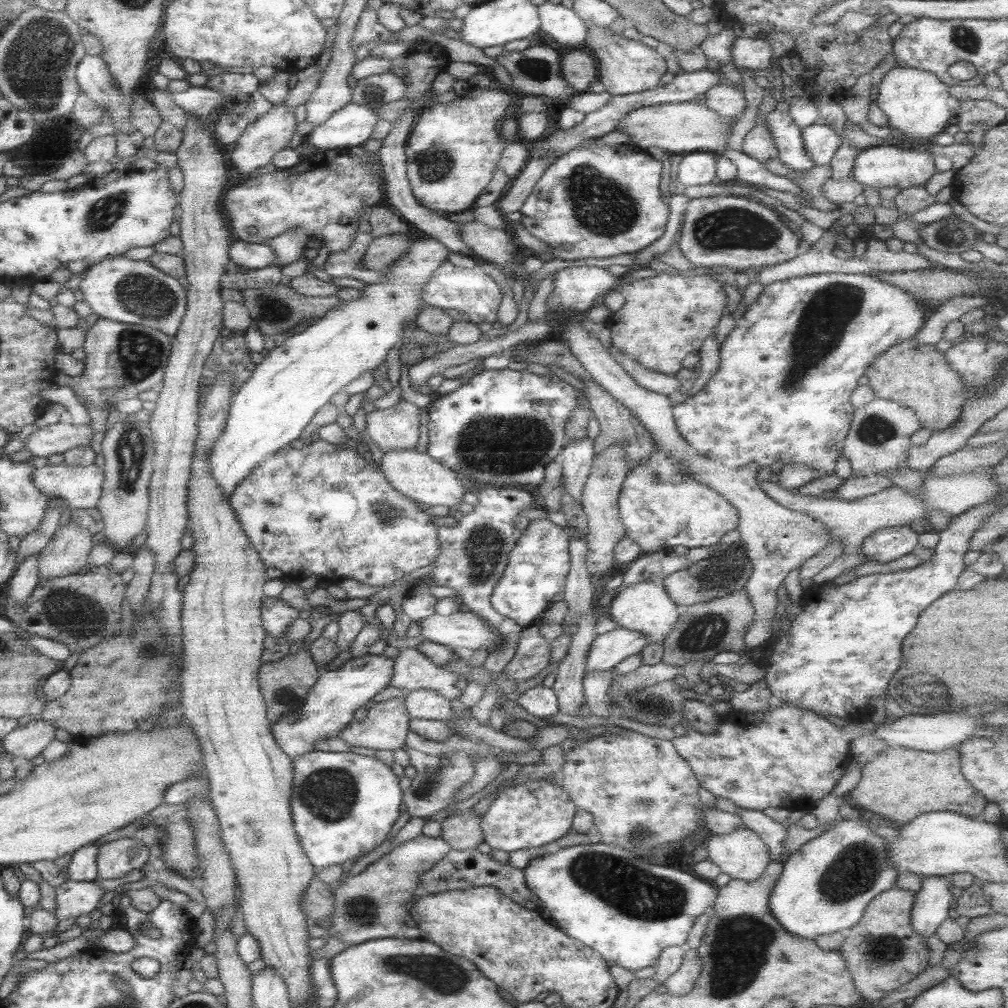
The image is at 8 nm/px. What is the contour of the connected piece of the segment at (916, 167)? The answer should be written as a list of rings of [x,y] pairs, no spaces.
[[[880,145],[860,151],[854,159],[852,177],[865,188],[899,188],[900,191],[912,187],[926,187],[926,183],[934,176],[936,168],[934,156],[929,152],[902,150],[891,145]]]

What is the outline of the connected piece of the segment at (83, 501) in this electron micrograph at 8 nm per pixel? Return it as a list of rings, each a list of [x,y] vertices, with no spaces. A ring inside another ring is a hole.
[[[62,462],[35,468],[32,480],[40,492],[62,498],[68,509],[94,508],[101,497],[104,484],[103,467],[67,465]]]

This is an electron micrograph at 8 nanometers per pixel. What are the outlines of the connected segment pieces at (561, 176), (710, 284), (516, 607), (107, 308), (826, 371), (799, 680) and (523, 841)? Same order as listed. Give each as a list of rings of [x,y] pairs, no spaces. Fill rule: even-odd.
[[[597,144],[578,146],[560,156],[547,168],[534,186],[521,212],[521,225],[526,233],[546,244],[553,258],[575,261],[588,258],[610,258],[621,254],[638,254],[662,238],[668,224],[669,202],[660,190],[663,164],[646,150],[632,144],[618,148],[600,147]]]
[[[658,272],[653,277],[624,283],[618,289],[626,302],[610,315],[605,324],[610,327],[612,345],[629,354],[636,363],[653,371],[675,376],[683,368],[682,361],[694,350],[700,350],[703,341],[711,335],[721,318],[727,316],[726,293],[720,282],[709,275],[685,277],[676,273]]]
[[[547,516],[530,521],[510,551],[506,570],[492,591],[492,608],[522,628],[539,623],[539,614],[546,612],[548,602],[564,591],[571,567],[569,539],[567,529],[555,525]]]
[[[110,257],[88,267],[79,289],[95,318],[142,324],[173,337],[179,329],[187,307],[187,290],[176,277],[168,276],[148,261]]]
[[[813,274],[812,276],[800,276],[798,278],[794,277],[788,280],[782,280],[780,282],[773,282],[768,286],[765,286],[764,290],[761,292],[761,295],[758,296],[756,302],[752,303],[746,311],[745,314],[736,321],[734,328],[730,331],[726,339],[721,343],[719,347],[719,357],[720,364],[716,373],[704,384],[704,388],[700,390],[694,396],[691,396],[688,400],[682,401],[673,405],[673,417],[678,427],[679,433],[682,435],[682,438],[692,447],[697,450],[701,455],[705,455],[708,458],[711,458],[715,461],[720,461],[724,466],[728,468],[742,468],[748,464],[756,464],[759,468],[766,468],[766,466],[772,466],[774,462],[782,462],[782,464],[805,464],[810,468],[813,468],[817,475],[820,477],[834,476],[834,468],[836,468],[836,461],[843,454],[844,439],[847,437],[847,432],[849,431],[850,423],[853,419],[853,414],[855,408],[850,404],[850,397],[854,390],[858,387],[858,378],[864,376],[867,368],[875,361],[876,358],[882,356],[890,347],[897,346],[904,340],[912,339],[913,336],[920,330],[922,323],[928,318],[930,310],[926,309],[924,306],[920,306],[918,301],[909,293],[906,292],[903,288],[898,288],[897,286],[892,286],[891,284],[886,284],[883,280],[878,280],[874,275],[870,274]]]
[[[1003,495],[976,508],[971,508],[964,514],[952,517],[948,526],[937,532],[939,541],[935,546],[932,560],[922,563],[916,568],[858,576],[853,582],[839,587],[829,587],[824,584],[822,586],[814,585],[808,590],[804,590],[801,598],[802,604],[809,601],[816,608],[816,610],[810,610],[810,614],[814,614],[816,622],[806,622],[806,608],[804,608],[802,614],[792,617],[788,634],[768,645],[772,656],[757,662],[766,669],[764,680],[775,700],[781,704],[786,703],[815,712],[814,714],[818,714],[820,718],[834,715],[844,720],[870,720],[872,707],[868,702],[872,698],[884,694],[888,683],[893,679],[892,674],[902,664],[902,640],[916,626],[920,612],[928,604],[932,604],[936,598],[950,592],[958,584],[959,574],[966,567],[964,554],[969,550],[968,543],[972,533],[983,523],[985,518],[1001,507],[999,503],[1001,500],[1004,500]]]
[[[545,779],[524,784],[508,783],[497,792],[497,797],[481,815],[485,842],[493,850],[502,852],[514,852],[522,848],[533,851],[544,845],[551,846],[571,829],[577,809],[560,784]]]

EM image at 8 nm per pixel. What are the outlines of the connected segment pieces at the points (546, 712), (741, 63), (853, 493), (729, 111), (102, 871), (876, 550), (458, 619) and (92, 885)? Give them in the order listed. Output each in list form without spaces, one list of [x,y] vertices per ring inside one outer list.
[[[550,683],[528,689],[519,696],[518,703],[528,714],[541,719],[550,718],[559,711],[557,696]]]
[[[764,36],[738,37],[731,48],[731,57],[737,68],[752,71],[768,68],[773,56],[772,47]]]
[[[881,474],[866,476],[850,476],[836,488],[836,499],[856,500],[875,492],[884,490],[892,485],[892,481],[887,476]]]
[[[718,84],[705,92],[705,106],[714,111],[722,121],[738,118],[747,109],[747,100],[742,90],[732,84]]]
[[[132,838],[107,842],[97,850],[97,877],[104,880],[122,878],[134,869],[142,869],[150,858],[149,850]]]
[[[910,526],[882,528],[864,539],[860,550],[870,561],[887,563],[910,554],[916,546],[919,534]]]
[[[465,610],[450,616],[435,613],[416,624],[420,626],[422,638],[446,646],[466,661],[472,657],[475,650],[486,649],[490,654],[502,647],[502,638],[496,636],[476,614]]]
[[[65,881],[55,889],[56,910],[54,914],[59,920],[66,918],[77,918],[88,915],[99,906],[105,890],[95,881],[72,882]]]

